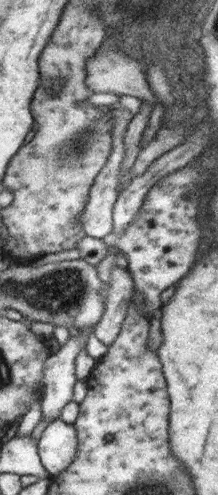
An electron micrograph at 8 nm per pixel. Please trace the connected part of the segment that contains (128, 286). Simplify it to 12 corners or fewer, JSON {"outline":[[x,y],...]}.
{"outline":[[111,269],[111,288],[94,336],[109,346],[135,292],[130,272]]}

